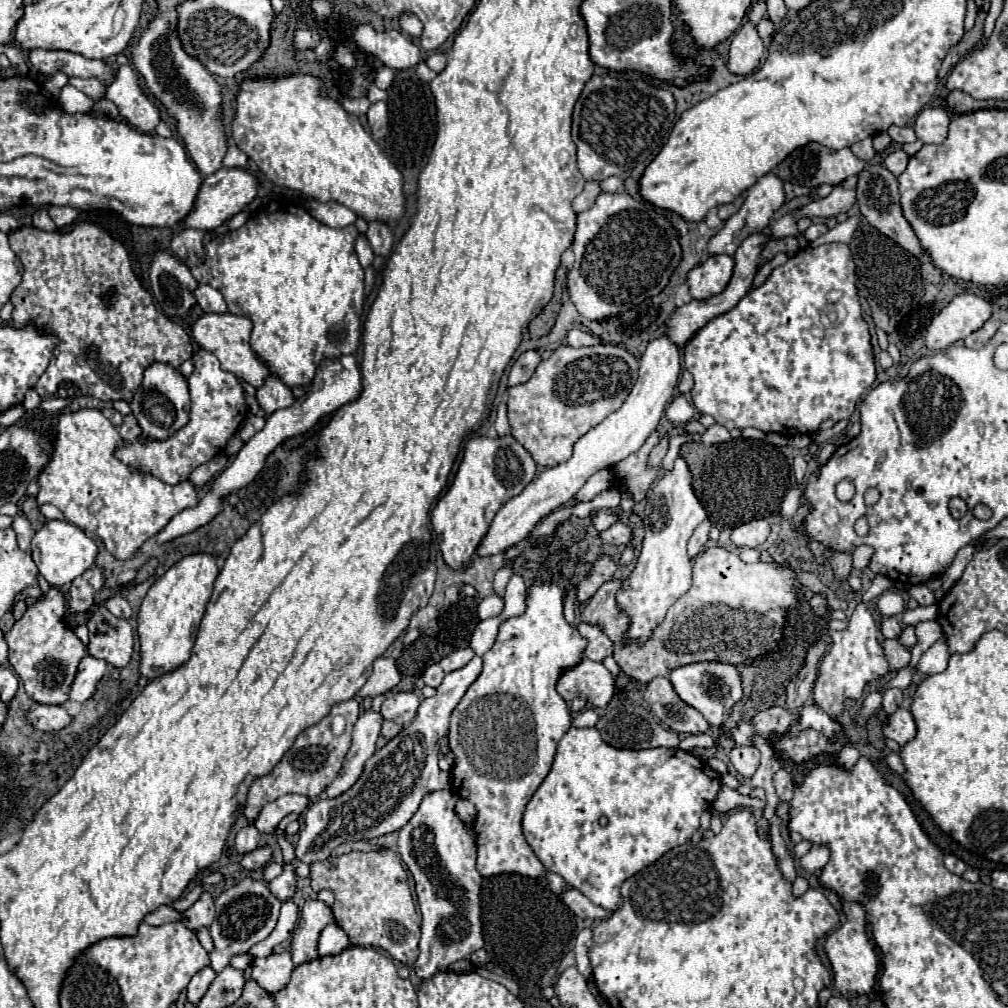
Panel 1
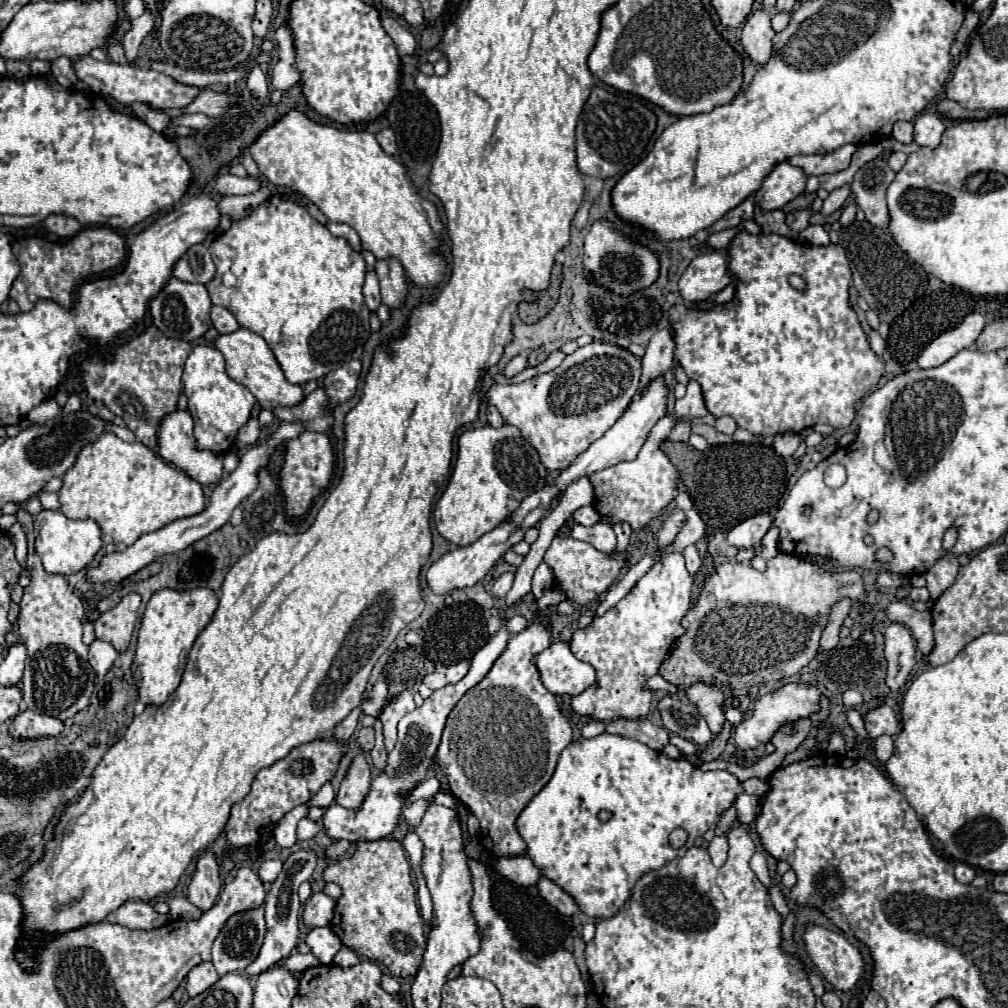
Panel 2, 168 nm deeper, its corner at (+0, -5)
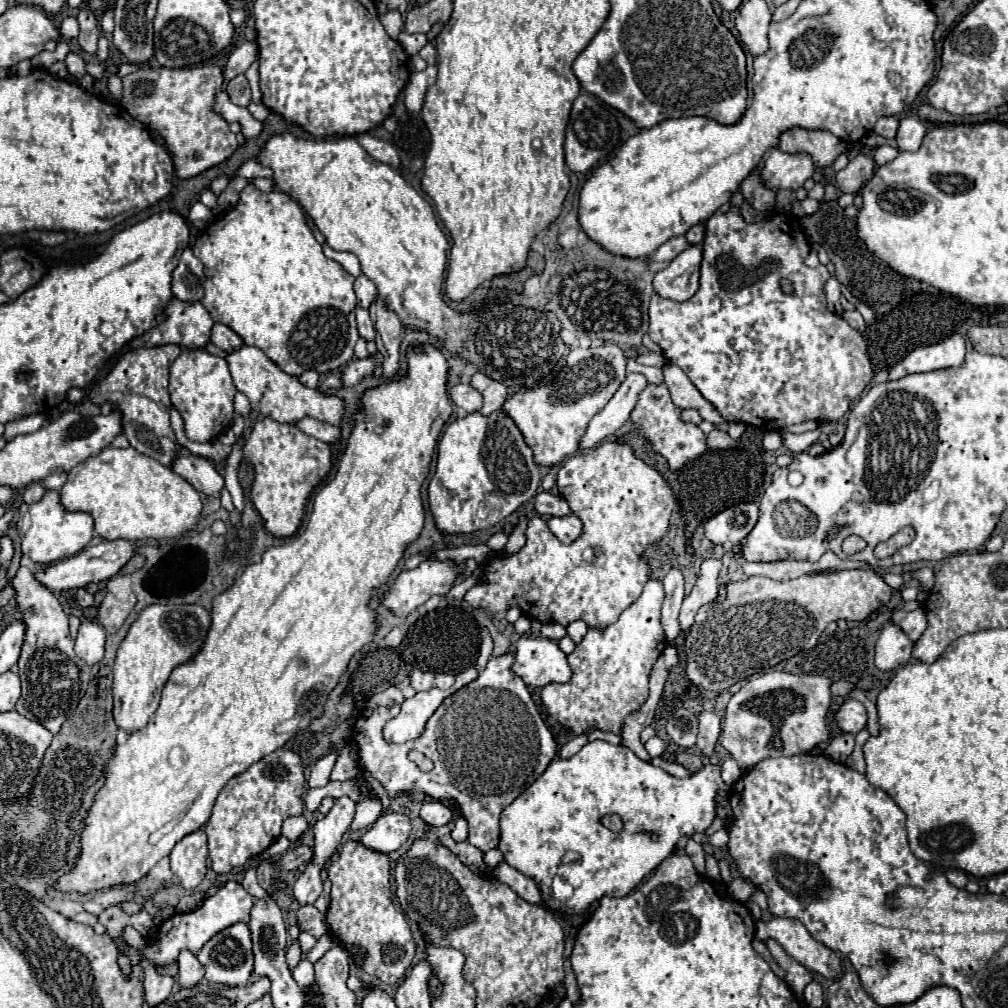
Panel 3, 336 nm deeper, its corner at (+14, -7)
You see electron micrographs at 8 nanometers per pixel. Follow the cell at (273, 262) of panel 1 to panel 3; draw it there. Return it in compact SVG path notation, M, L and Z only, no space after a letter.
M246 185L240 193L240 199L238 203L226 213L226 215L218 215L210 227L202 233L202 237L194 243L192 247L194 255L202 261L204 265L204 275L206 275L206 281L204 281L204 289L206 289L206 295L204 299L200 301L206 311L212 315L212 319L216 323L224 323L228 325L232 331L236 331L246 345L250 347L258 347L262 349L276 365L280 365L280 369L284 369L288 375L302 375L304 371L318 371L318 373L330 373L330 371L336 371L336 369L342 369L344 365L348 365L348 361L354 359L354 345L358 341L358 331L356 331L356 319L354 319L354 309L356 309L356 295L354 295L354 277L350 273L344 271L344 267L332 259L328 259L324 253L322 253L322 245L314 239L312 235L312 229L308 227L308 221L306 221L306 215L304 215L304 209L286 193L282 191L272 191L272 193L262 193L260 189L256 189L254 185Z

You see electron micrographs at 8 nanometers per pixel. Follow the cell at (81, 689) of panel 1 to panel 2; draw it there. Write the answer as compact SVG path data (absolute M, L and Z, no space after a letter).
M94 641L92 645L90 645L90 667L94 669L94 673L96 675L104 675L104 673L108 673L108 669L112 667L112 663L114 663L114 659L118 657L118 651L110 645L110 643L106 643L106 641Z

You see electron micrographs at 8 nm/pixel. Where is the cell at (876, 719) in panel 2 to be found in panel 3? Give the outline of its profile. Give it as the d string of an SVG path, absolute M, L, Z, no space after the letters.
M846 699L840 703L840 709L836 713L836 723L842 731L846 733L858 733L864 725L866 725L868 717L866 717L866 709L860 701L854 699Z

